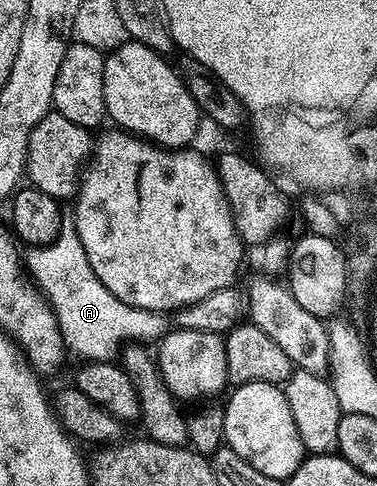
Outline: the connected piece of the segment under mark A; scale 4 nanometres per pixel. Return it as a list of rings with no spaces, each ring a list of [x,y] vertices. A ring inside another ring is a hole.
[[[68,211],[62,215],[60,233],[52,242],[46,243],[44,246],[29,248],[27,252],[27,255],[26,253],[24,255],[25,270],[57,319],[63,344],[69,350],[71,348],[80,356],[80,359],[91,362],[107,362],[117,356],[123,343],[129,341],[150,343],[165,335],[168,321],[163,314],[130,306],[126,302],[120,301],[114,294],[109,293],[108,289],[104,287],[104,283],[93,272],[92,265],[88,262],[88,255],[84,252],[84,245],[81,244],[79,233],[76,231],[73,212]]]

